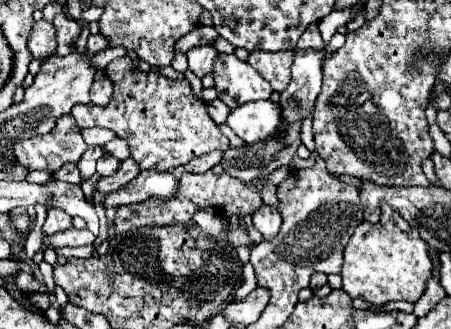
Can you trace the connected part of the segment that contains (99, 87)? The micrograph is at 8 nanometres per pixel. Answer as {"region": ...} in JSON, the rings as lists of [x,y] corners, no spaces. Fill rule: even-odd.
{"region":[[[100,70],[98,78],[94,78],[94,88],[90,88],[90,96],[94,98],[94,104],[98,106],[106,106],[106,102],[110,102],[112,98],[112,82],[110,78],[106,78],[106,72]]]}

